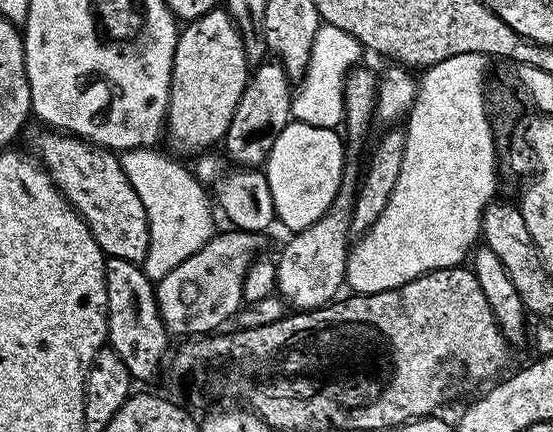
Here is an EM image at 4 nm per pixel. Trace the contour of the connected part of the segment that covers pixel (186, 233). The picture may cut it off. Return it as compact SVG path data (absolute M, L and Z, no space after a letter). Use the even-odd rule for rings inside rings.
M140 148L124 150L121 154L123 170L137 196L141 196L149 220L149 252L141 265L152 280L164 278L181 264L181 260L189 260L189 256L200 250L217 230L211 219L212 203L203 183L193 176L190 169L170 162L157 151L155 148Z

